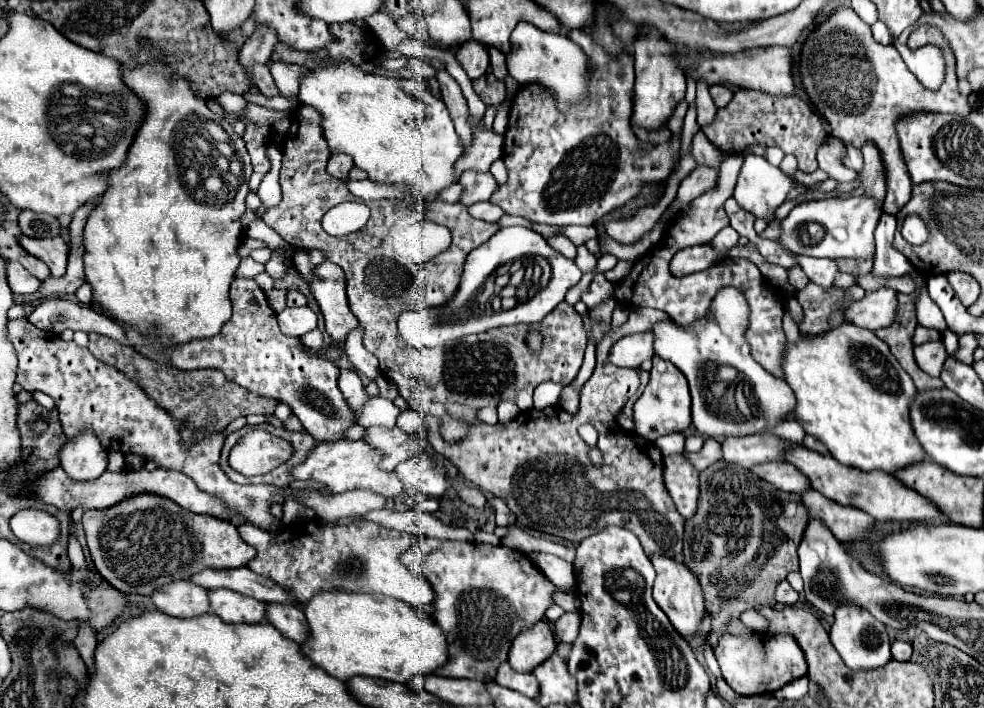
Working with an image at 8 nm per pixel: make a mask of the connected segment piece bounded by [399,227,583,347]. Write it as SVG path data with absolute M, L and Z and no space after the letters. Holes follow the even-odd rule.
M505 227L499 229L487 243L473 249L467 255L467 263L461 275L461 285L449 305L423 309L423 311L405 311L399 317L399 333L413 347L435 347L443 345L445 339L483 333L499 325L513 323L537 323L549 311L553 311L565 297L565 293L579 283L581 271L575 261L565 259L561 253L553 251L549 243L527 227ZM513 271L523 271L523 283L531 281L527 289L515 289L515 303L505 309L507 297L501 297L505 287L497 285L497 279L503 275L503 283L509 285Z

